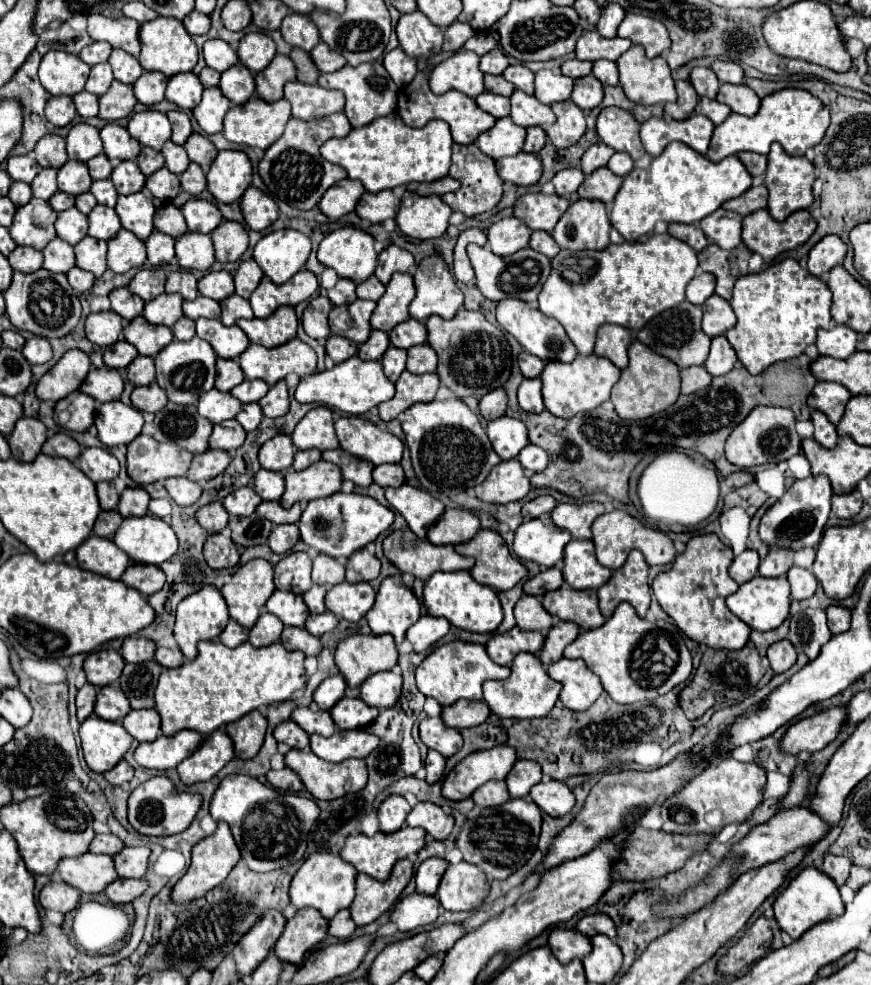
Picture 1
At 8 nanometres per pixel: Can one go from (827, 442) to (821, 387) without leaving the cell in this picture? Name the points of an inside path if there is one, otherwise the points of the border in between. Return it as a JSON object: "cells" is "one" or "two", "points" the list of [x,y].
{"cells":"two","points":[[811,411],[819,410],[820,412],[823,412],[826,415],[826,418],[828,418],[828,420],[833,425],[835,425]]}

